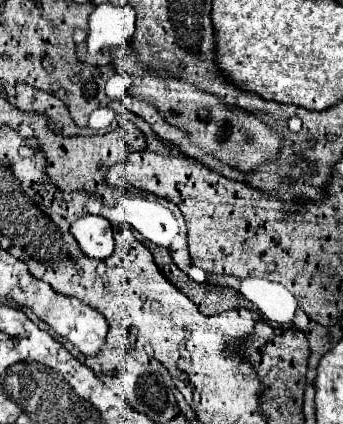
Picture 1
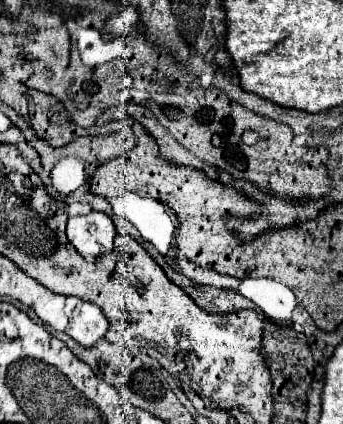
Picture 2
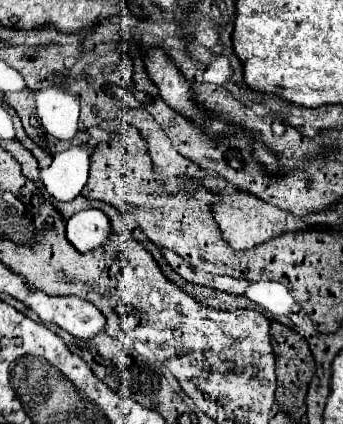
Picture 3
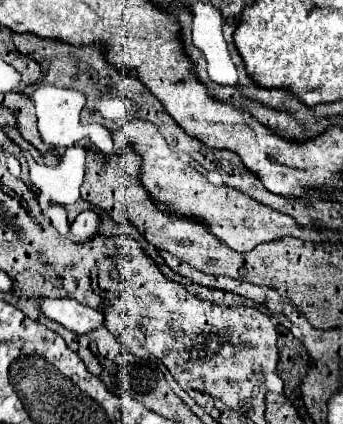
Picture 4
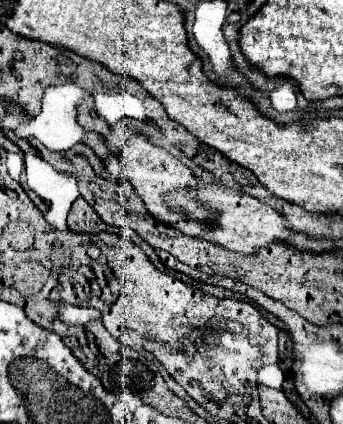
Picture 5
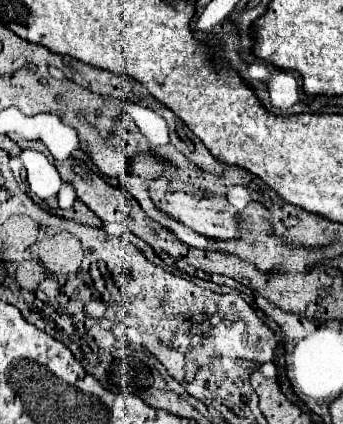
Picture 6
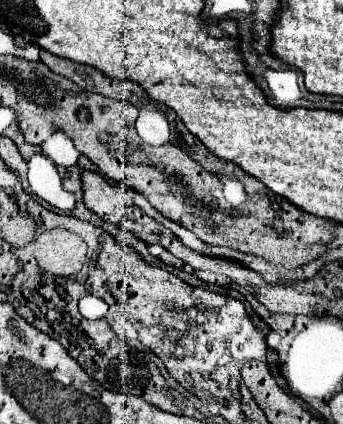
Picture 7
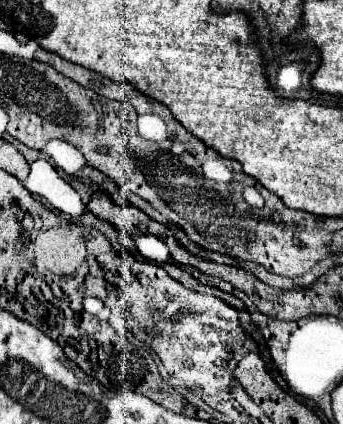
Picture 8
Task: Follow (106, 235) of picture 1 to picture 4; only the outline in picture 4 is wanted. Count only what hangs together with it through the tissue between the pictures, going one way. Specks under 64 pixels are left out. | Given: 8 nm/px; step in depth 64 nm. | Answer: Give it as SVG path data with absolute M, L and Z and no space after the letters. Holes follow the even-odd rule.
M84 210L76 216L76 220L70 224L72 240L78 244L90 242L100 234L100 216L94 210Z

